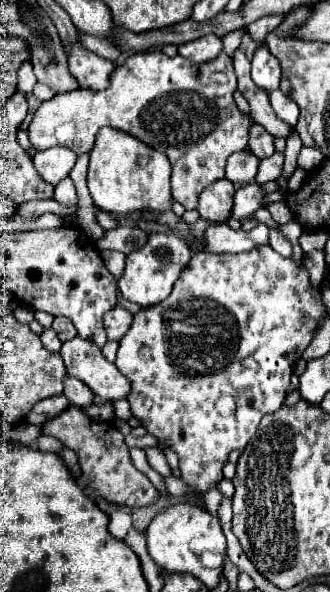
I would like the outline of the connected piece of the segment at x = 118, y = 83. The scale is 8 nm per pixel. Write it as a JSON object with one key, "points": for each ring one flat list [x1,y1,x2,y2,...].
{"points":[[161,51,135,53,113,71,111,87,103,91,77,89,71,93,55,95,49,101,43,101,29,125,29,139,35,149,49,149,61,145,69,147,79,155,79,153,89,153,93,149,95,135,101,127,111,125,115,129,121,129,169,157,173,167,171,175,173,199,179,201,185,209,195,209,201,191,209,183,225,177,227,159,233,153,247,149,249,127,255,123,249,113,243,113,237,107,233,99,235,91,237,91,237,79,235,73,231,71,231,57,225,55,225,51,221,51,217,59,199,65,195,65,189,59,183,59,181,55,167,57]]}

